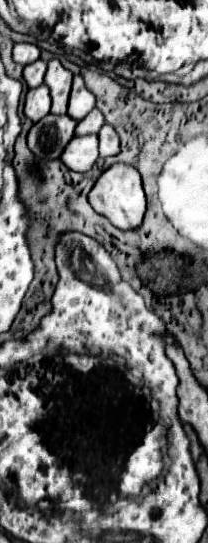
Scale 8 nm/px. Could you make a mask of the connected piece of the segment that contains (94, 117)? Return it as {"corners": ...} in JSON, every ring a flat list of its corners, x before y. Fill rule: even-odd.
{"corners":[[93,109,85,119,81,119,81,121,77,123,75,135,89,135,89,133,97,135,97,131,99,131,99,127,103,127,103,123,105,123,103,113,101,113,99,109]]}

